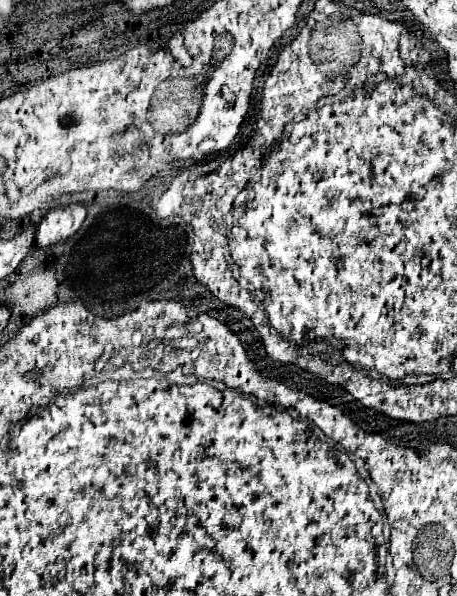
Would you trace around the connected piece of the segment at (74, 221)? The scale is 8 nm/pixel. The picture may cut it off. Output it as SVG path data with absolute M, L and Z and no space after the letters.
M82 204L68 206L64 210L54 210L44 216L36 230L36 248L46 248L46 244L60 244L72 238L86 218L86 208Z

